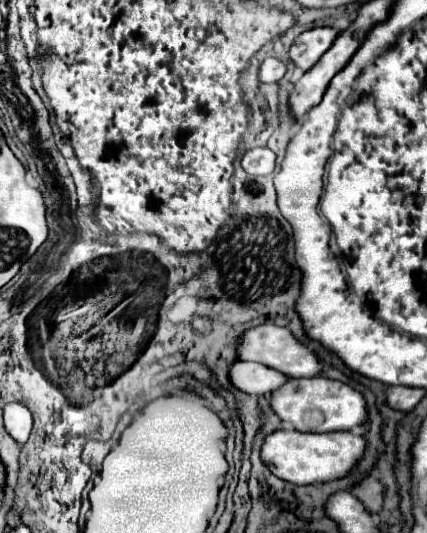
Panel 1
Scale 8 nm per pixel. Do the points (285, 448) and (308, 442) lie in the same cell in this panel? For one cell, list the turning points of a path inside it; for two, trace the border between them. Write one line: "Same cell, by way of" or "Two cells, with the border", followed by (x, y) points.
Same cell, by way of (299, 452)

